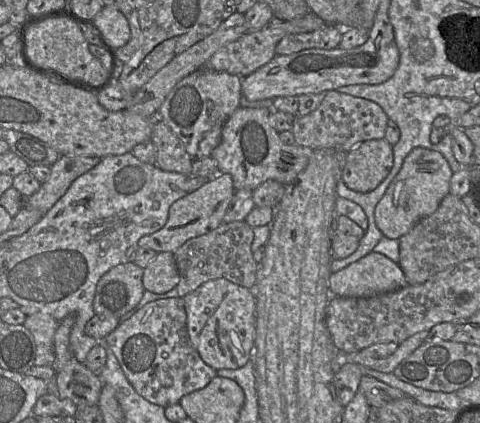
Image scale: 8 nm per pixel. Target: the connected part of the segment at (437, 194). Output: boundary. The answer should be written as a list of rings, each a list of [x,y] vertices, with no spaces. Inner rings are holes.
[[[414,148],[404,159],[400,171],[375,207],[375,223],[383,236],[398,240],[419,220],[434,213],[442,199],[450,193],[452,174],[448,162],[438,151]]]

